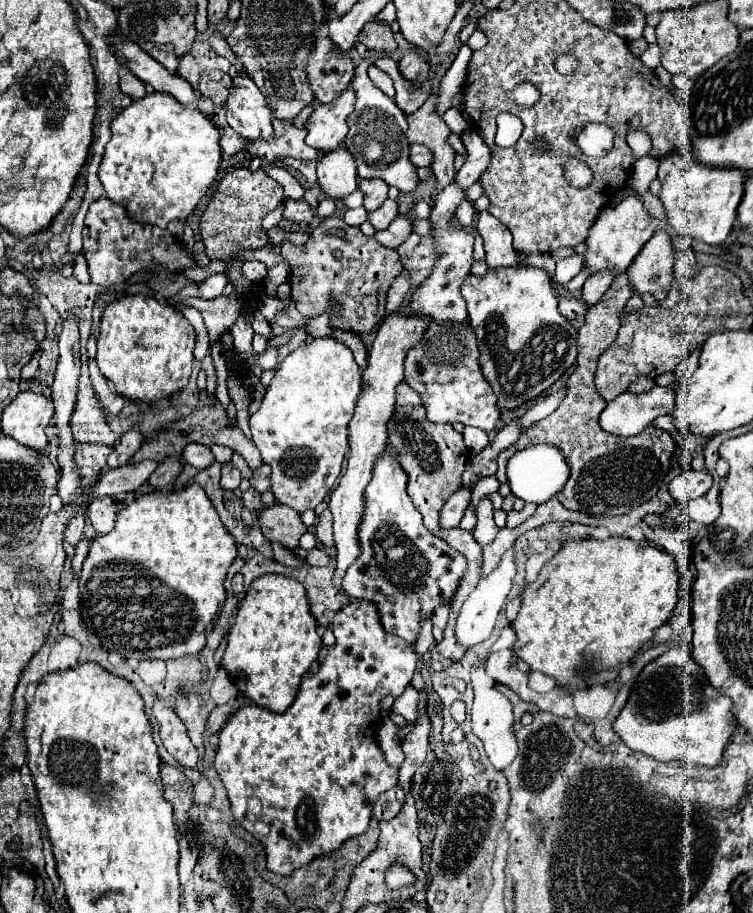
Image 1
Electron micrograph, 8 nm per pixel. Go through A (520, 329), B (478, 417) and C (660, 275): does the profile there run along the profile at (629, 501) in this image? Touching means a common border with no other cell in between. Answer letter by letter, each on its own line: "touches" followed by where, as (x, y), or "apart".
A: touches (576, 345)
B: apart
C: touches (630, 282)

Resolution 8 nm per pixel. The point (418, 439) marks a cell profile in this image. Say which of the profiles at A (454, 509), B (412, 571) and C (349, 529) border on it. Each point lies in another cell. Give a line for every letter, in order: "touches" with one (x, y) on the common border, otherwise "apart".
A: touches (443, 504)
B: touches (408, 493)
C: touches (391, 414)

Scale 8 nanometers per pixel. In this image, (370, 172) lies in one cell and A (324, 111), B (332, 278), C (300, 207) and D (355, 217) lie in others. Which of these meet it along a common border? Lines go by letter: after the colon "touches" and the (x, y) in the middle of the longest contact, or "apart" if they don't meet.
A: touches (352, 112)
B: apart
C: apart
D: apart

